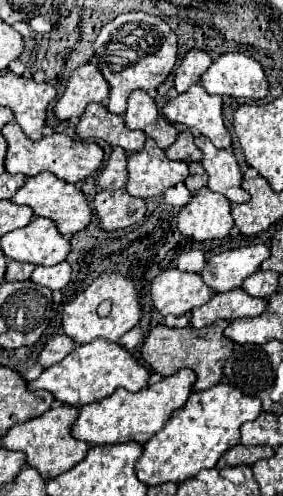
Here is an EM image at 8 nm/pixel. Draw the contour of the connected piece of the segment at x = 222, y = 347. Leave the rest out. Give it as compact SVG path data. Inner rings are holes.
M215 321L215 325L209 325L203 329L193 329L193 327L171 329L165 325L157 325L145 337L143 347L141 347L141 357L161 377L169 377L177 373L179 369L189 367L191 371L197 373L193 391L205 391L221 381L223 365L233 353L233 341L223 335L225 327L227 327L227 321Z

